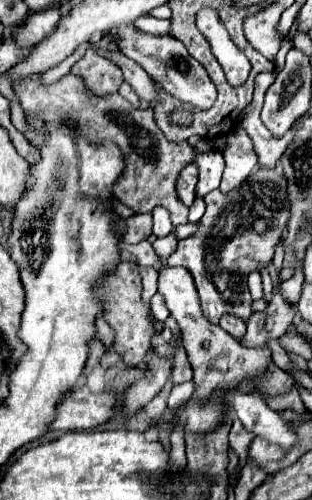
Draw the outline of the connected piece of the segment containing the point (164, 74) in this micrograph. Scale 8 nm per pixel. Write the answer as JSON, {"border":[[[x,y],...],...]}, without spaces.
{"border":[[[121,25],[119,29],[115,29],[115,35],[119,37],[121,43],[121,51],[133,59],[137,65],[141,65],[151,77],[153,81],[157,81],[165,93],[169,93],[171,97],[179,99],[181,103],[193,105],[197,109],[211,109],[215,99],[217,99],[217,89],[215,83],[211,81],[211,77],[207,75],[207,71],[201,67],[199,61],[195,61],[187,47],[177,41],[171,35],[149,35],[149,33],[141,33],[135,27],[129,25]]]}

